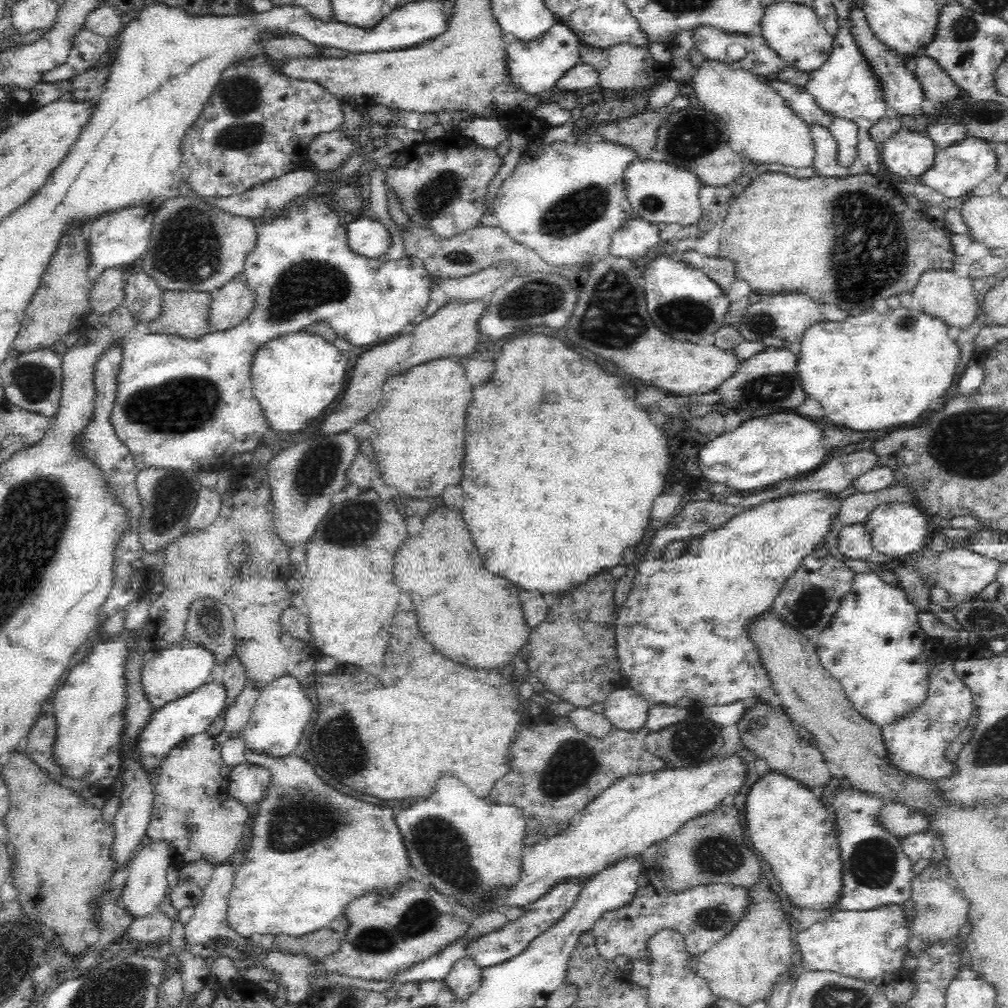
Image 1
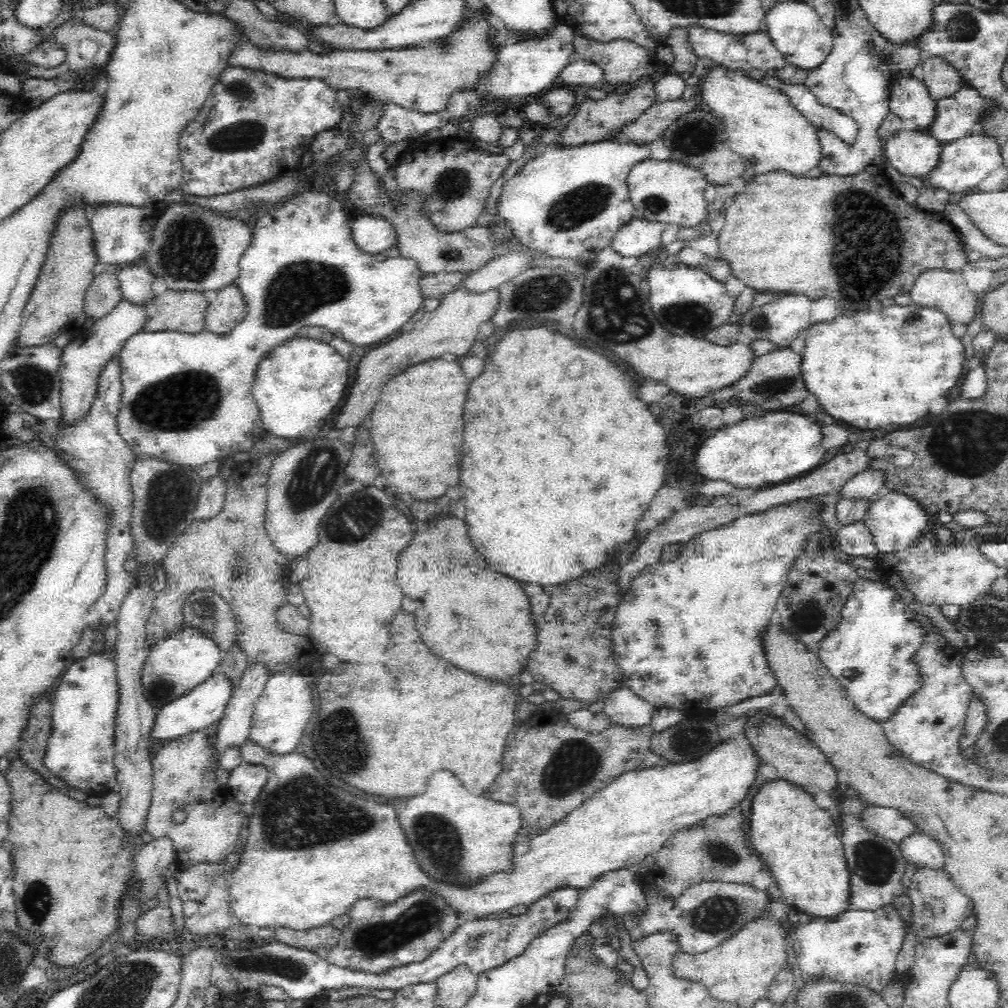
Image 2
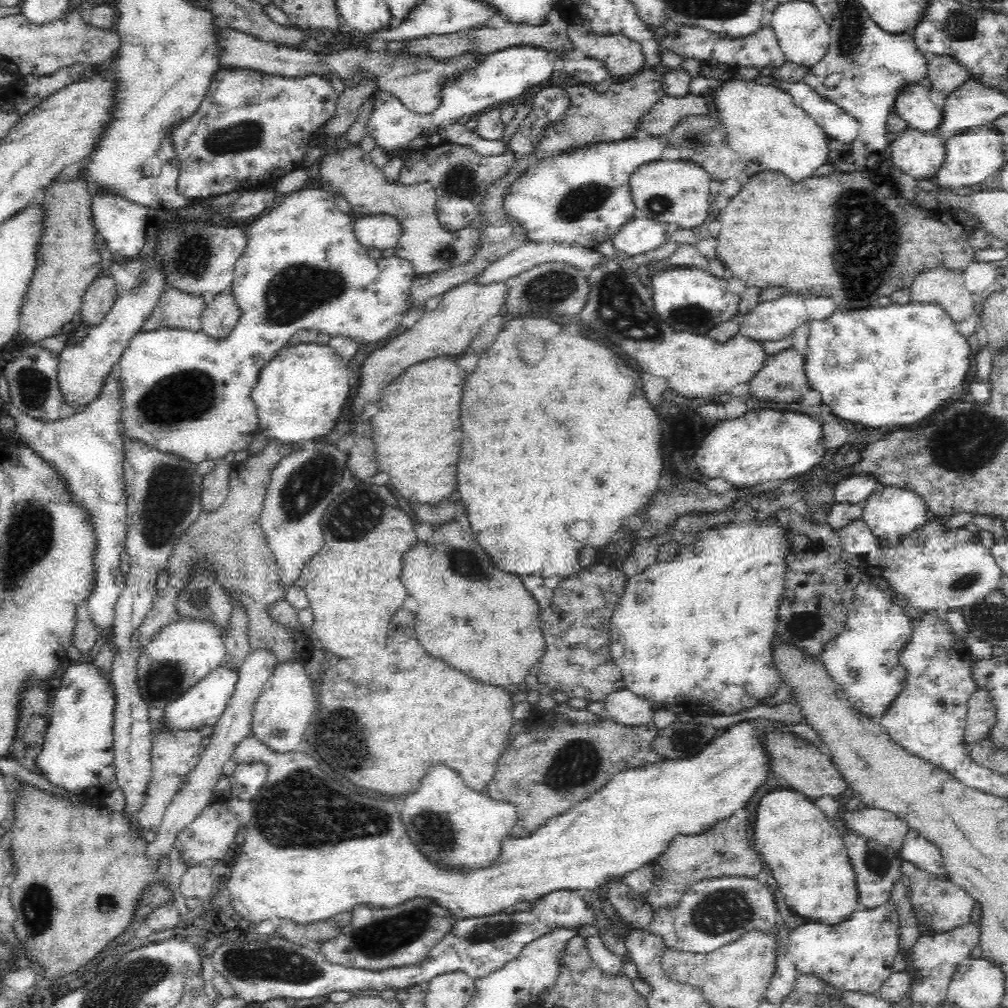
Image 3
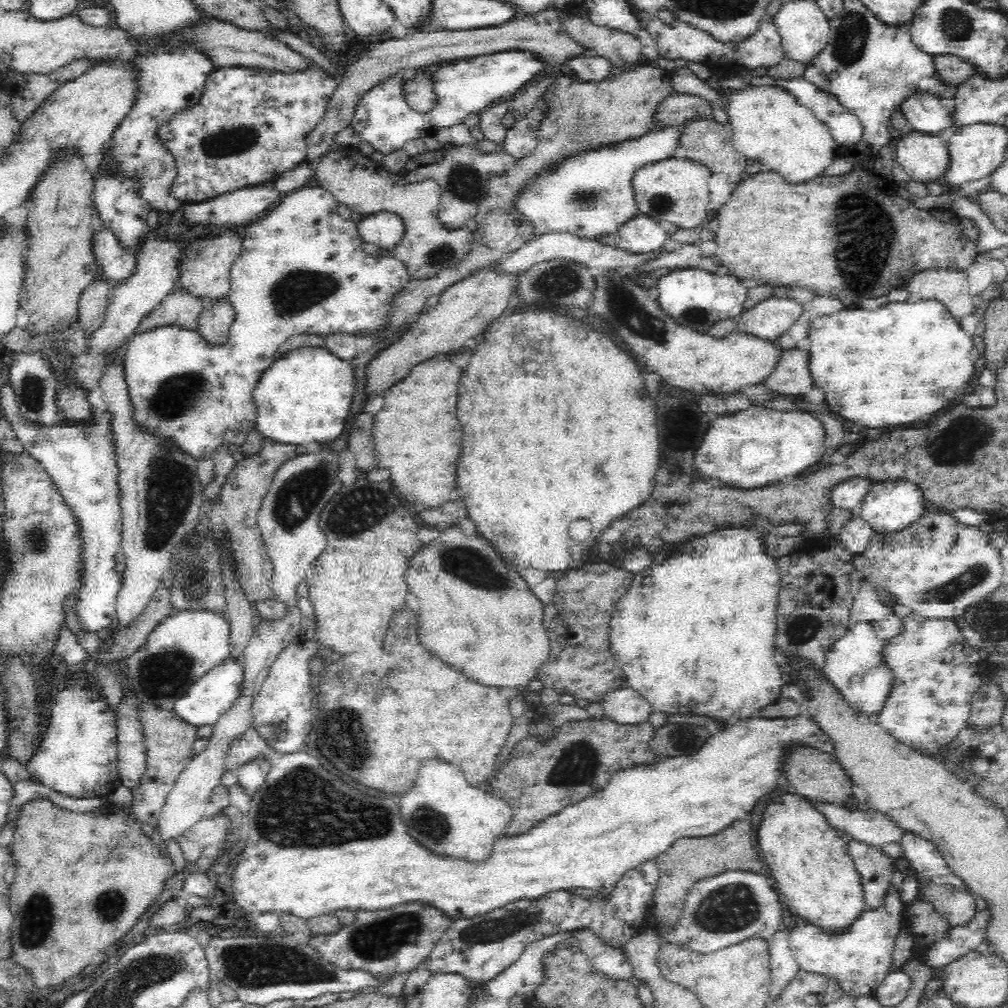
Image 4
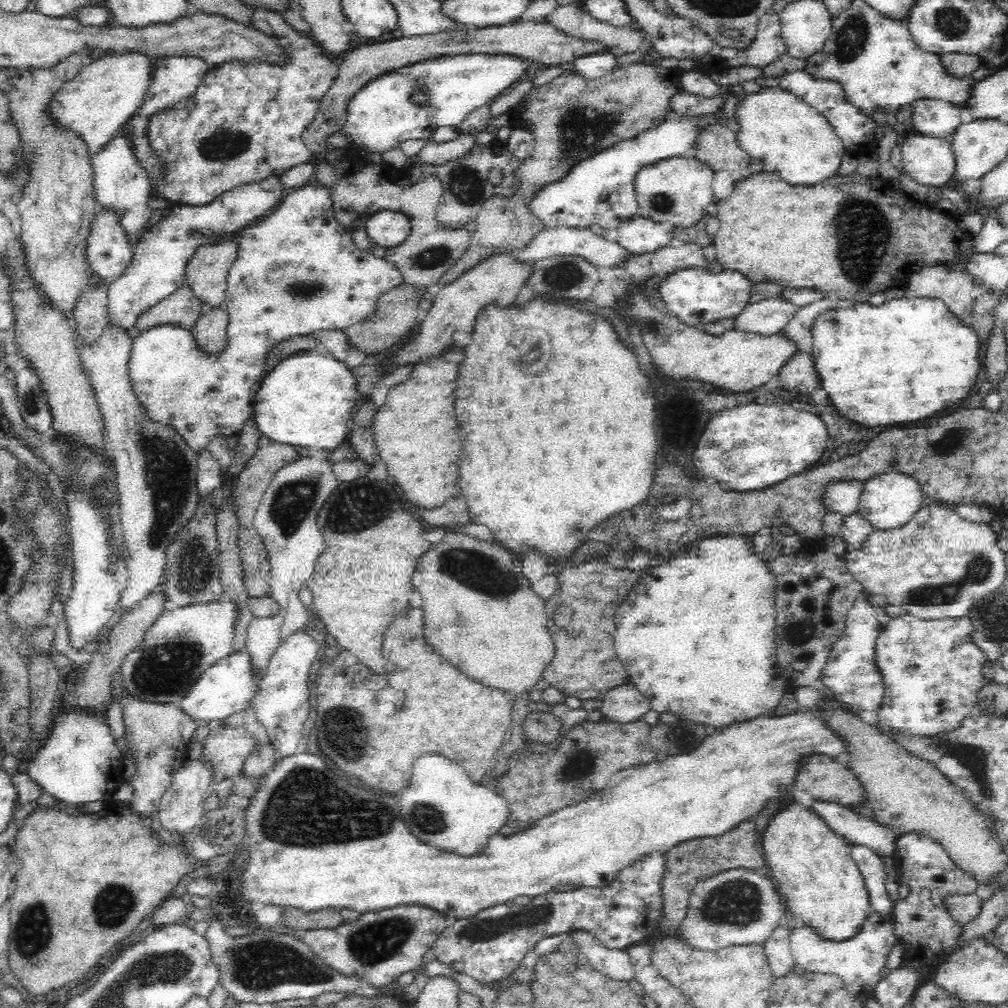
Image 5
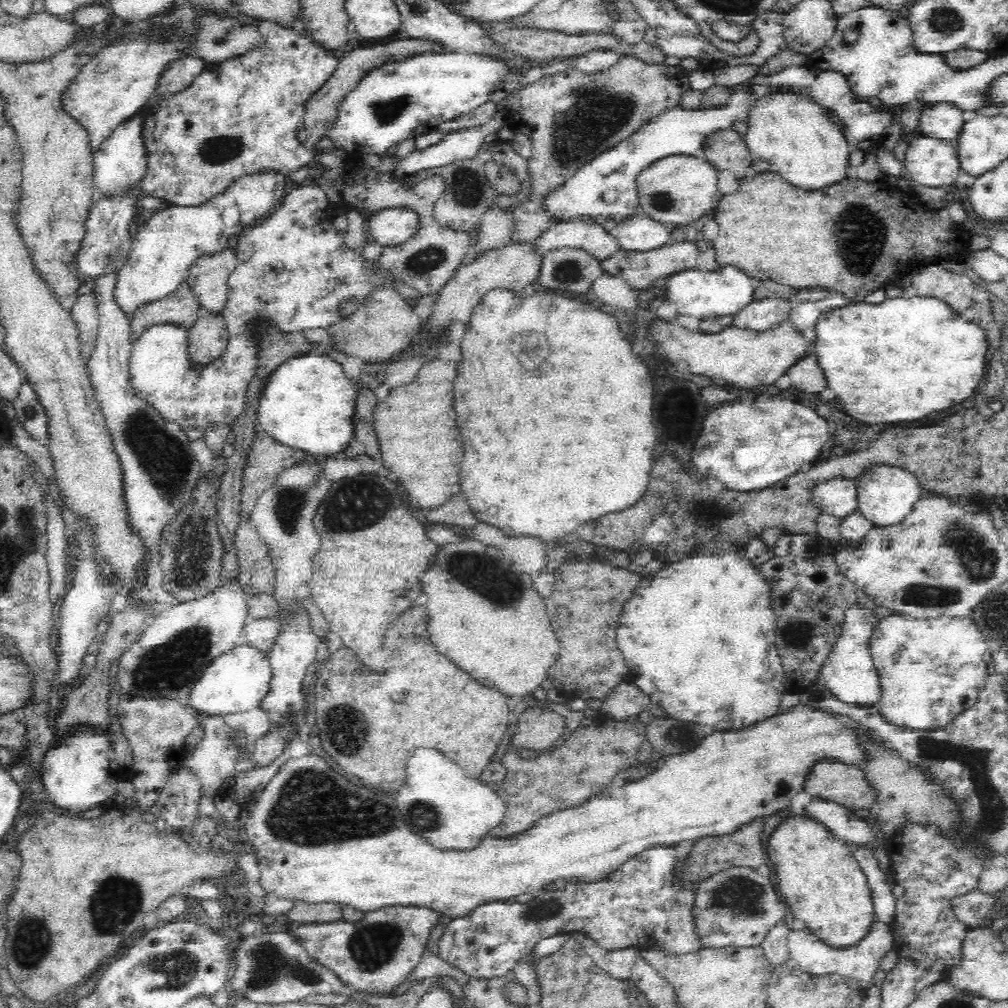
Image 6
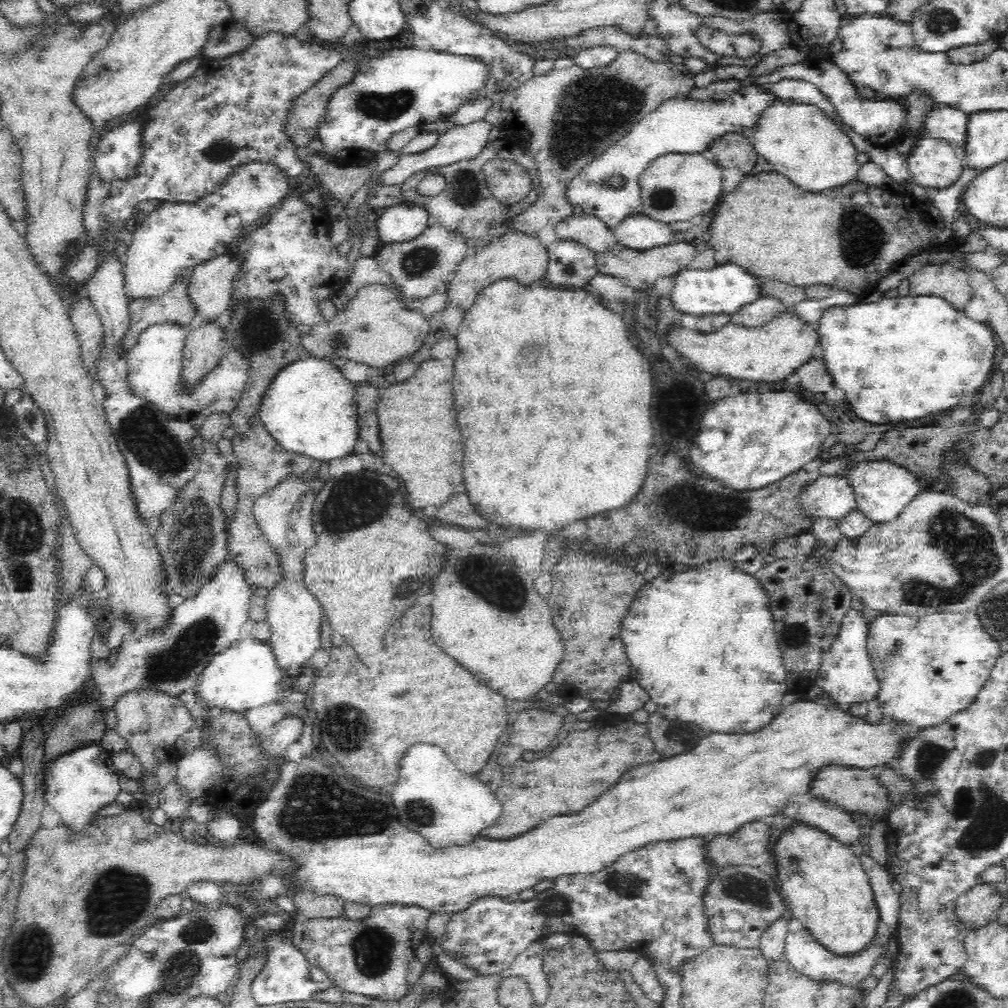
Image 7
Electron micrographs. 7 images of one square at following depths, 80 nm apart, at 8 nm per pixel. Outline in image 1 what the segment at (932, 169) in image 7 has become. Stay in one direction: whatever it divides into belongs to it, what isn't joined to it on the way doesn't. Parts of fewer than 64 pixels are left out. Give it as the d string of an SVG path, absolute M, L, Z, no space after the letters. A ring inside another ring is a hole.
M901 128L880 144L882 163L891 173L916 180L932 168L937 147L927 134Z

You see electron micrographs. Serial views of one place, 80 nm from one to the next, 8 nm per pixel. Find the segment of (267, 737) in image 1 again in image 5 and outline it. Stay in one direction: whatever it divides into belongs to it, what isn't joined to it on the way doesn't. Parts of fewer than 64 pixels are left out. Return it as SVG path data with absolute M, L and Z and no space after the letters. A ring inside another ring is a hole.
M306 627L284 638L276 648L276 652L272 654L270 664L265 668L263 679L260 681L259 696L253 698L251 708L260 719L260 723L266 727L270 743L274 743L276 747L276 764L296 754L302 734L306 734L302 733L302 726L310 712L309 671L312 663L320 658L320 642L321 638Z

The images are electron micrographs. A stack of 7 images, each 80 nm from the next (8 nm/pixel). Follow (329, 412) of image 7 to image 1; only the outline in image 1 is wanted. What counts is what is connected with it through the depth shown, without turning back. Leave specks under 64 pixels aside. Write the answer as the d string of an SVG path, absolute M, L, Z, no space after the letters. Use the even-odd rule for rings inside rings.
M303 330L280 336L258 350L252 362L251 391L260 403L270 432L276 430L282 434L298 434L306 430L312 424L312 420L324 416L326 408L336 402L338 394L346 386L346 366L348 366L347 356L343 355L333 343Z

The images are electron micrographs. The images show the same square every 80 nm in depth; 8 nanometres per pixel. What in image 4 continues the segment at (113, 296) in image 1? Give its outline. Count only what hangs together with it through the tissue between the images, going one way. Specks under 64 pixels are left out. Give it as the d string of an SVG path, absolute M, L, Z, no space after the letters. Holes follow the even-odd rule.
M99 277L80 295L77 322L80 323L81 329L84 330L88 339L104 322L111 285L111 282Z

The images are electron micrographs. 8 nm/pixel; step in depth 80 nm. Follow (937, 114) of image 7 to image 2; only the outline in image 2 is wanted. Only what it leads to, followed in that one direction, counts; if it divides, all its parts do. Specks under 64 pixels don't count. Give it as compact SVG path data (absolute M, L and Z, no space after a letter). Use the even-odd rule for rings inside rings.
M919 75L902 78L891 84L890 112L902 120L912 120L923 132L930 129L936 118L936 103Z

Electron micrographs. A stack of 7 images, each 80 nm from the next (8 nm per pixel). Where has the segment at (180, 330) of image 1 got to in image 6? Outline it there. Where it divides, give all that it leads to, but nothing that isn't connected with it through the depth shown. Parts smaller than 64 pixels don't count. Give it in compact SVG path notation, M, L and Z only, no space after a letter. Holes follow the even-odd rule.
M182 282L176 290L168 294L164 298L149 303L142 303L138 305L133 311L131 316L131 333L129 334L129 341L136 342L140 335L151 326L155 324L172 323L188 330L194 326L194 323L199 318L196 315L199 305L196 298L193 297L188 282Z

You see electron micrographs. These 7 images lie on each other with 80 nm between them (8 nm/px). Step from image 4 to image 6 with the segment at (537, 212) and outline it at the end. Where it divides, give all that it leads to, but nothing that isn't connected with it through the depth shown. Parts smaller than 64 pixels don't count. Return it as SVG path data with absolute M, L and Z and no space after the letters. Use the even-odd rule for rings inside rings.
M738 90L733 91L722 106L688 109L684 105L676 104L666 107L640 125L628 138L580 168L564 187L558 188L546 198L544 205L551 214L559 216L561 221L589 219L613 232L615 226L630 216L639 214L641 207L635 179L646 167L668 156L700 155L712 134L730 130L734 122L748 122L750 112L758 102L760 97L754 92Z

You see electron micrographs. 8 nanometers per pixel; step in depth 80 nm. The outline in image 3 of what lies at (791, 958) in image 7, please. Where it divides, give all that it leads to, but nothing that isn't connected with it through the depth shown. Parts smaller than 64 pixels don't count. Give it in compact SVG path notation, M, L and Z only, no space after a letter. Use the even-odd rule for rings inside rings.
M892 900L868 910L860 908L846 922L826 926L806 922L789 936L787 950L800 973L813 974L843 992L877 994L882 983L894 973L892 964L899 951L898 912Z

